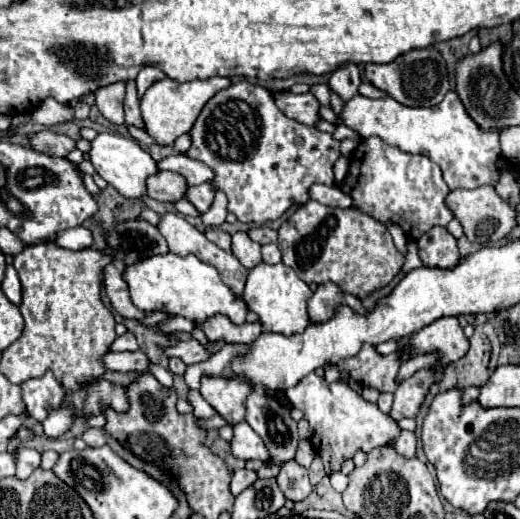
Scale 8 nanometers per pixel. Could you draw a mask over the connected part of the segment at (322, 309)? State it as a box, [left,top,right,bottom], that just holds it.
[307,283,367,323]

